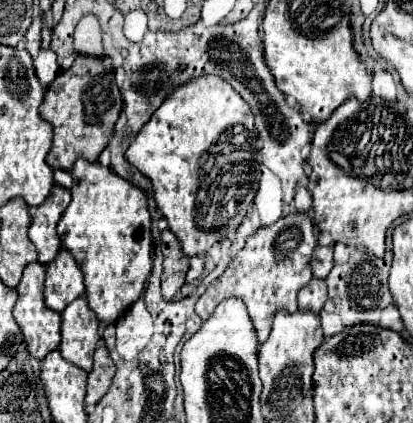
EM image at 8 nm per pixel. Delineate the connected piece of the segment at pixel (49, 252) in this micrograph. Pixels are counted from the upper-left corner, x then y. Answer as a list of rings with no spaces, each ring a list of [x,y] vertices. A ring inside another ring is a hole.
[[[55,185],[51,189],[51,195],[37,207],[37,211],[33,215],[33,223],[29,227],[29,239],[37,247],[39,263],[43,263],[43,265],[47,265],[51,259],[55,259],[55,255],[61,249],[61,239],[59,239],[55,227],[57,227],[63,211],[69,207],[69,203],[71,203],[69,189]]]

